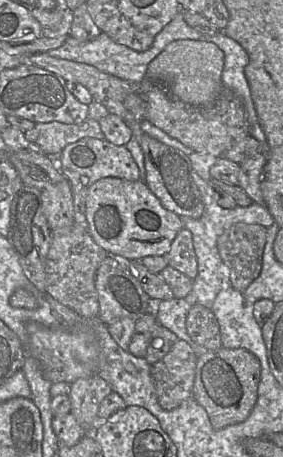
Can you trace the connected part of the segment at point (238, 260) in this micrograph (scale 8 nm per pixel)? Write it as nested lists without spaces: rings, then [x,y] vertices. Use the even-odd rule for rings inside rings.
[[[238,222],[218,238],[218,250],[230,270],[236,273],[234,288],[245,289],[260,275],[267,228]]]

